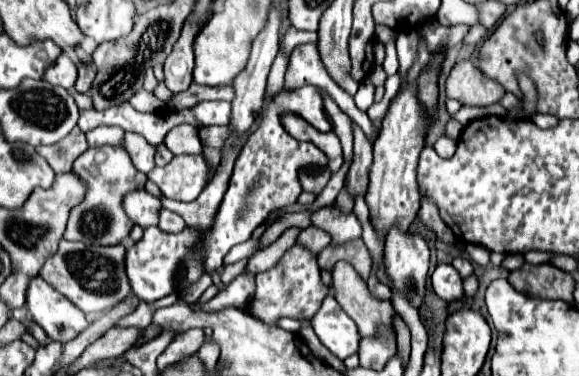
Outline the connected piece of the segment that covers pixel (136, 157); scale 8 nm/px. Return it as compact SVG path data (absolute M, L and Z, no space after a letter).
M125 132L123 138L123 148L127 150L127 154L131 156L133 164L137 166L139 172L149 174L151 168L155 168L153 156L155 156L155 146L151 146L141 134L135 132Z

